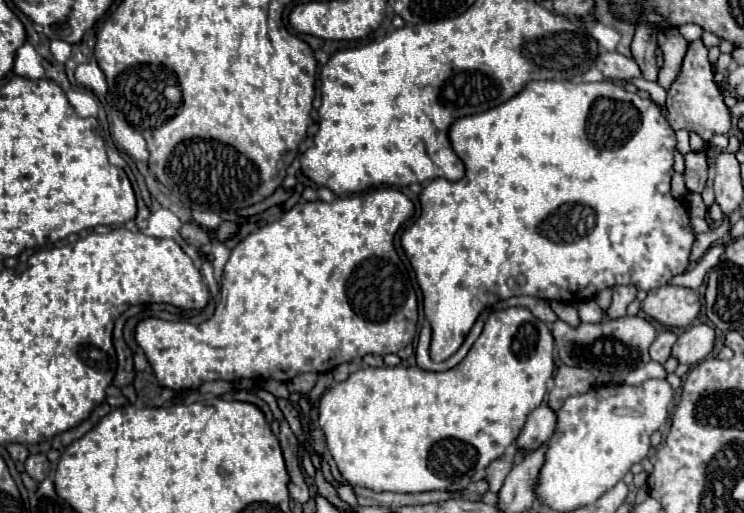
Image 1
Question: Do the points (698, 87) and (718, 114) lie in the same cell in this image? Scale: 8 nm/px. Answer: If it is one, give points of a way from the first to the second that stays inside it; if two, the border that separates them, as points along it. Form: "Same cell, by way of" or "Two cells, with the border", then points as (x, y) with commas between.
Same cell, by way of (717, 114)

